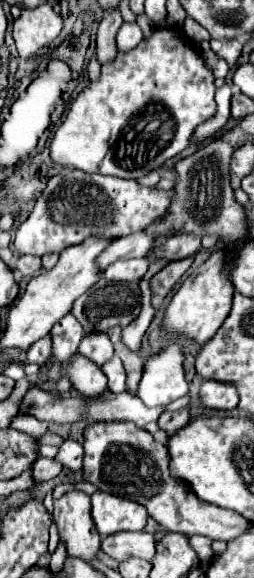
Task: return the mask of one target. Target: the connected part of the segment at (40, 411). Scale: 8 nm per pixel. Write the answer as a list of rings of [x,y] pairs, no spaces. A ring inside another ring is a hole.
[[[32,388],[24,394],[18,412],[24,412],[26,416],[34,416],[38,420],[44,422],[56,422],[56,424],[72,424],[72,422],[132,422],[136,426],[146,426],[148,422],[156,422],[158,416],[162,414],[164,408],[148,408],[144,406],[138,396],[130,396],[128,392],[120,392],[114,394],[110,390],[106,390],[104,394],[100,394],[94,400],[88,400],[84,396],[64,396],[64,398],[54,398],[48,392],[40,390],[40,388]]]

